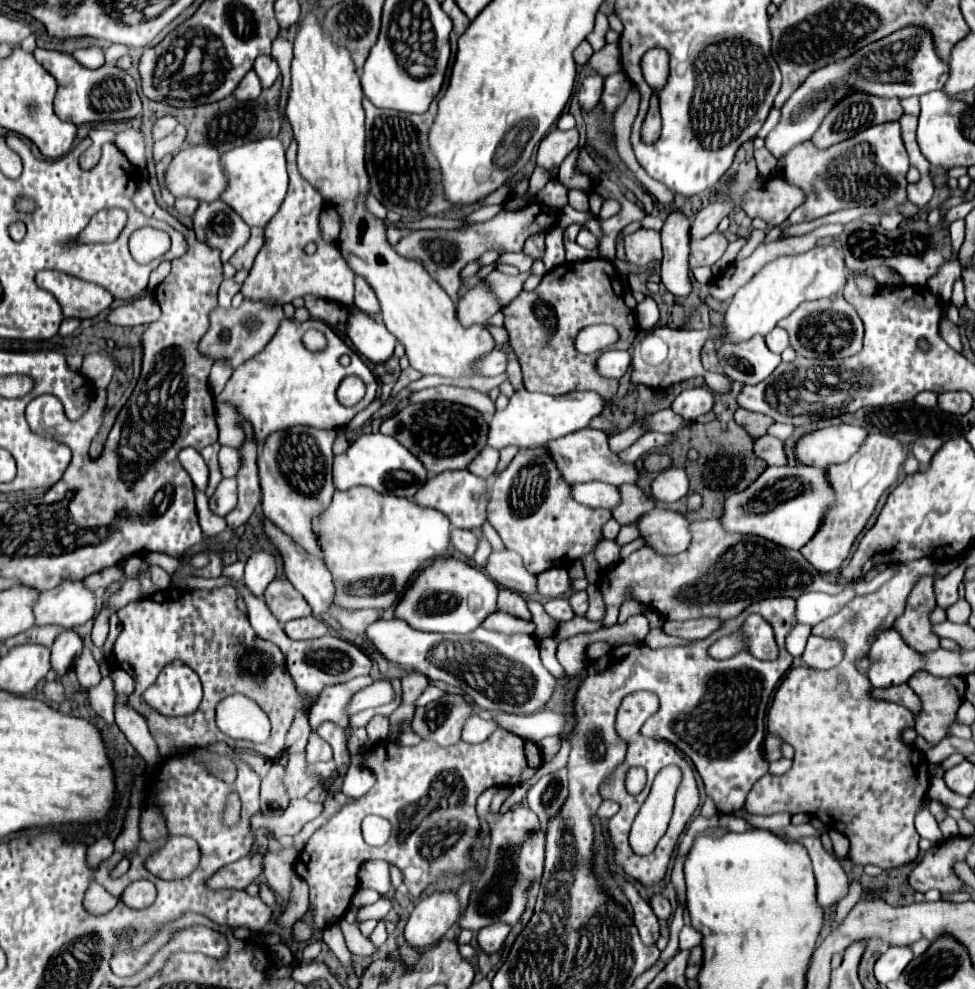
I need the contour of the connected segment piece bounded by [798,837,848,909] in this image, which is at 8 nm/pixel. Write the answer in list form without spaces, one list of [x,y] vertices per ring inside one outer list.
[[[800,837],[798,841],[806,847],[814,865],[814,875],[818,883],[818,905],[828,909],[848,893],[848,877],[840,863],[822,847],[818,837]]]

